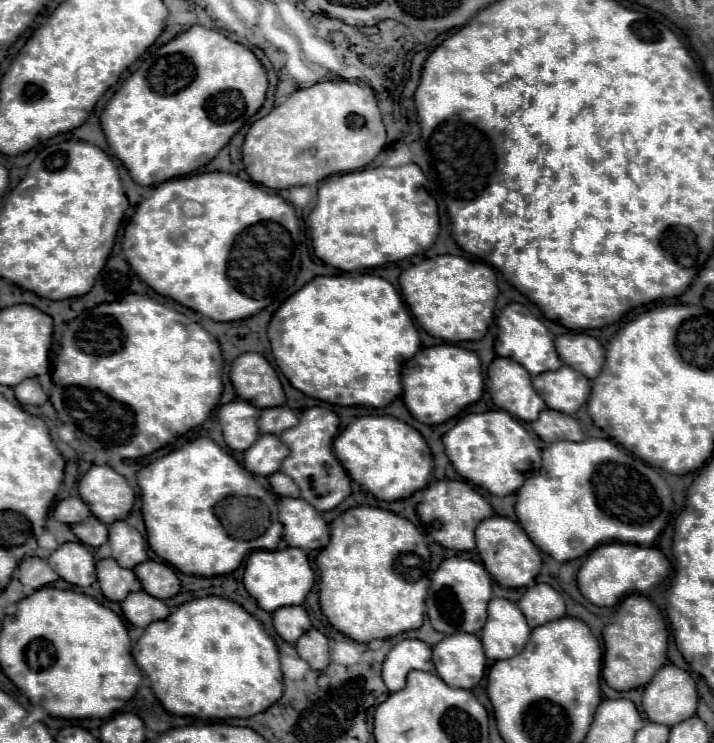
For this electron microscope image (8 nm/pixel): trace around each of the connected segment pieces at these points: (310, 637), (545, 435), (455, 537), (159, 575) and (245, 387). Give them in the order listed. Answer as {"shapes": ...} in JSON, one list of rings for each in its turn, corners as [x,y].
{"shapes":[[[[310,629],[306,635],[302,635],[302,639],[298,639],[298,643],[294,645],[298,655],[308,661],[308,665],[316,671],[322,671],[328,667],[330,663],[330,655],[328,655],[328,639],[318,631],[318,629]]],[[[544,409],[540,413],[540,417],[532,423],[534,433],[546,441],[546,443],[554,443],[554,441],[582,441],[582,429],[578,425],[578,421],[566,413],[554,411],[554,409]]],[[[442,479],[430,483],[424,493],[422,501],[416,507],[418,517],[428,531],[428,535],[434,537],[436,543],[440,543],[446,549],[452,551],[472,551],[476,547],[474,543],[474,529],[480,521],[488,519],[494,515],[492,505],[480,495],[480,491],[468,483],[468,481],[458,481],[458,479]]],[[[144,561],[138,567],[134,567],[134,571],[136,571],[138,579],[142,581],[144,591],[154,595],[156,599],[170,599],[170,597],[178,595],[180,587],[182,587],[174,569],[166,563]]],[[[258,353],[238,355],[232,363],[230,379],[238,397],[254,407],[278,407],[286,401],[274,367]]]]}

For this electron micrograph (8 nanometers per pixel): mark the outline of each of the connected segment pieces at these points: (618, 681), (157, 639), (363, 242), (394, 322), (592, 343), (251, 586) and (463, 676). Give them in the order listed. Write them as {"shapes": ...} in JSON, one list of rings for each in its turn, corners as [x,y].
{"shapes":[[[[628,595],[622,599],[618,607],[628,607],[628,615],[624,615],[618,623],[610,623],[604,627],[604,681],[616,691],[628,691],[646,685],[654,673],[666,663],[666,647],[668,647],[668,631],[662,619],[660,609],[642,595]]],[[[200,597],[182,603],[170,617],[150,623],[132,649],[138,667],[152,681],[152,691],[166,711],[198,719],[252,717],[282,697],[282,671],[274,639],[242,605],[224,597]]],[[[414,163],[374,167],[332,175],[320,183],[318,205],[308,217],[312,245],[318,259],[342,269],[370,269],[418,255],[434,245],[440,231],[438,207],[426,189],[426,177]]],[[[368,273],[314,277],[274,313],[274,325],[272,321],[268,325],[268,339],[276,365],[292,387],[332,405],[362,405],[372,409],[384,409],[402,395],[402,367],[420,349],[416,325],[398,291],[386,279]]],[[[566,333],[556,337],[556,347],[560,359],[584,373],[588,379],[594,379],[604,365],[604,349],[598,339],[586,333]]],[[[286,547],[280,551],[252,551],[244,569],[244,587],[258,601],[260,609],[276,611],[286,605],[302,605],[314,585],[314,571],[302,549]]],[[[448,635],[432,651],[436,673],[444,683],[462,689],[474,689],[480,683],[486,671],[486,655],[476,635]]]]}

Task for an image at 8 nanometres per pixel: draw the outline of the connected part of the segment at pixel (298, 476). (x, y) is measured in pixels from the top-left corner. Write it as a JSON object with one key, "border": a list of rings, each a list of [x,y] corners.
{"border":[[[310,407],[302,411],[300,423],[290,431],[284,431],[280,439],[290,447],[290,455],[282,461],[282,471],[294,479],[300,487],[302,499],[310,503],[316,511],[330,511],[338,507],[350,495],[350,477],[344,467],[334,459],[332,441],[338,433],[340,419],[334,411],[326,407]]]}

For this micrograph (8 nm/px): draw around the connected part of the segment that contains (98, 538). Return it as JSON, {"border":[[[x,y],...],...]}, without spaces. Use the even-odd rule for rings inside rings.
{"border":[[[90,515],[86,521],[72,525],[74,535],[88,547],[100,547],[108,541],[108,527]]]}

